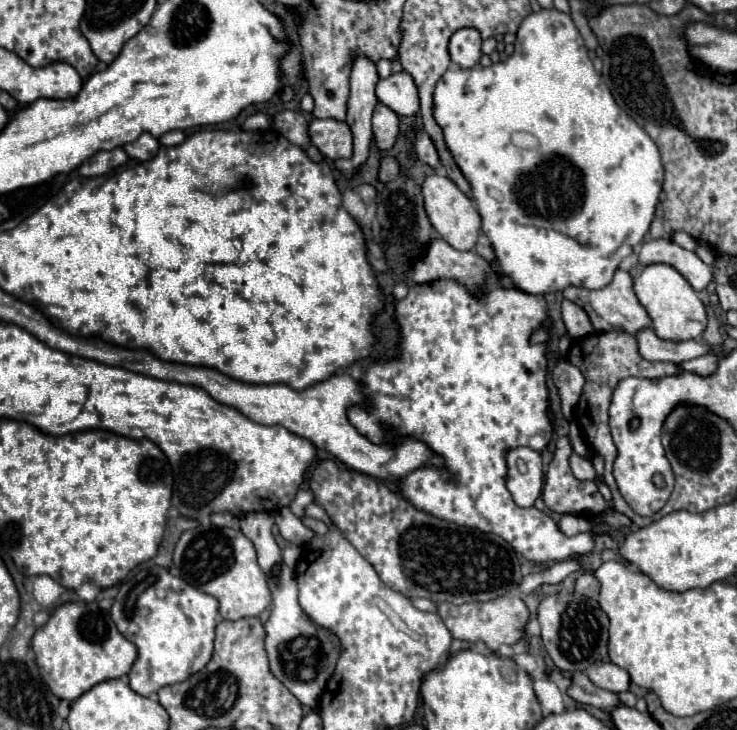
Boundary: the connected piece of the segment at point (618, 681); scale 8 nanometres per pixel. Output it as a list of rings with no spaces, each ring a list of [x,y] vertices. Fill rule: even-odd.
[[[597,663],[587,669],[587,677],[601,689],[621,693],[629,687],[629,675],[615,663]]]

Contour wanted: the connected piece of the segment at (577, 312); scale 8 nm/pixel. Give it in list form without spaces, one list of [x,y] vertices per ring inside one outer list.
[[[565,299],[561,311],[563,311],[563,323],[567,327],[567,333],[573,339],[583,339],[583,337],[595,333],[593,325],[591,325],[591,321],[587,317],[587,313],[579,305],[575,305],[575,303],[571,303],[571,301]]]

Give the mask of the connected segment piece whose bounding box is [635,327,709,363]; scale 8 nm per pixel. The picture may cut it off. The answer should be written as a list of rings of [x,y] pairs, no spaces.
[[[651,327],[637,331],[635,335],[637,345],[639,345],[639,355],[647,361],[669,361],[669,363],[681,363],[687,359],[701,357],[709,351],[709,345],[701,345],[697,341],[663,341],[655,335]]]

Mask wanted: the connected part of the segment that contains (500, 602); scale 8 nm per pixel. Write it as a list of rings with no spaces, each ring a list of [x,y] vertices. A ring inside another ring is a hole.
[[[499,597],[487,603],[465,603],[465,605],[453,605],[453,603],[437,603],[437,613],[445,621],[447,629],[455,639],[463,639],[469,643],[483,641],[491,651],[497,651],[503,643],[517,643],[521,637],[525,637],[525,625],[529,621],[529,609],[521,597]]]

